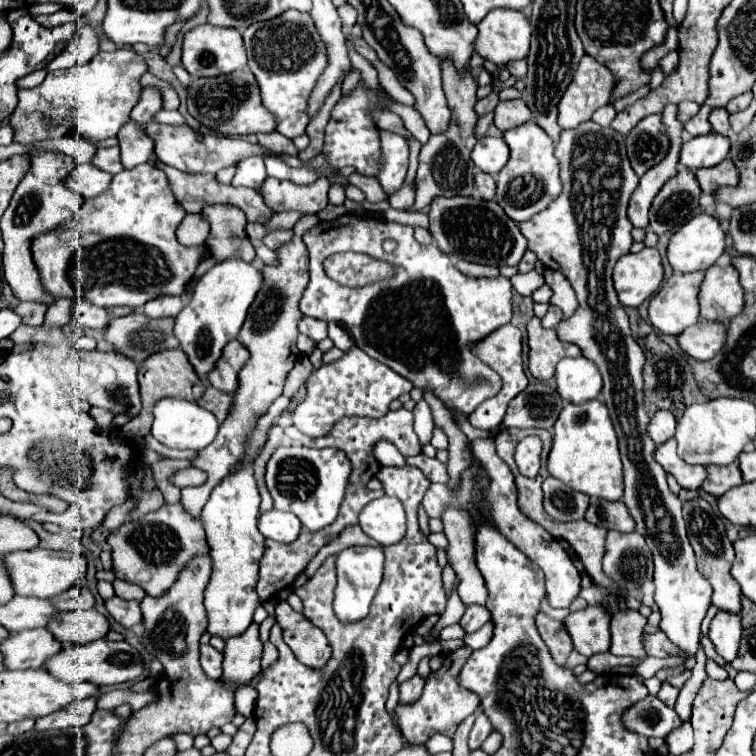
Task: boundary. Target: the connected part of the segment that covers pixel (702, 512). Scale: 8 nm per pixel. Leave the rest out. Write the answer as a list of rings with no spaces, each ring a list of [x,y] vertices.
[[[701,497],[685,503],[683,513],[685,513],[683,517],[687,523],[687,535],[689,535],[691,547],[697,555],[697,569],[713,587],[713,605],[721,611],[727,611],[727,613],[739,613],[741,611],[741,589],[729,573],[735,553],[733,553],[731,541],[725,535],[725,527],[721,523],[721,519],[715,515],[713,507]]]

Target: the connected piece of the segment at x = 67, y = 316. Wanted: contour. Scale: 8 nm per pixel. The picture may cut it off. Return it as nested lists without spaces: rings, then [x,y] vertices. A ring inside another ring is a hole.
[[[55,299],[53,305],[49,307],[47,315],[45,315],[45,323],[47,325],[65,325],[71,321],[71,307],[73,307],[73,301],[71,299]]]

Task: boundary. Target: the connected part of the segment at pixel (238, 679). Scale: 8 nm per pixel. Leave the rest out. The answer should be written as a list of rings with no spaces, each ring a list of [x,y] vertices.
[[[251,623],[241,637],[233,637],[225,645],[223,681],[237,687],[251,681],[261,671],[261,653],[263,645],[259,641],[259,625]]]

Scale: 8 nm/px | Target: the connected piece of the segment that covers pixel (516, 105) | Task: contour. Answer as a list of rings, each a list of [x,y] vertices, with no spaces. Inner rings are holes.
[[[521,99],[499,101],[493,113],[495,113],[495,125],[501,131],[513,129],[515,125],[521,125],[521,123],[525,123],[525,121],[531,119],[531,111],[525,105],[525,101],[521,101]]]

